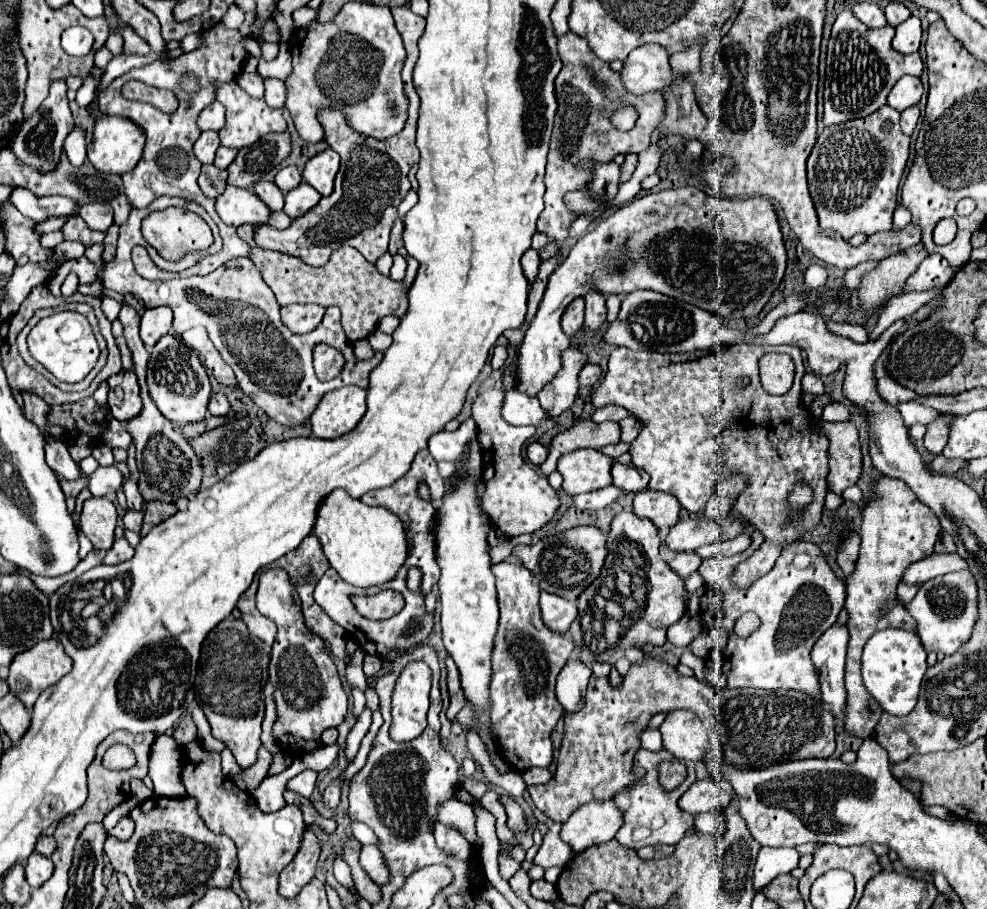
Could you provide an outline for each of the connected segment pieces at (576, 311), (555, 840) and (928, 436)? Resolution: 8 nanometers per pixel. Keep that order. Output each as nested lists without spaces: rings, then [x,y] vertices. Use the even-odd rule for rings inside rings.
[[[578,298],[568,306],[568,310],[562,316],[564,334],[566,336],[576,334],[582,328],[582,322],[584,322],[584,298]]]
[[[554,822],[550,826],[550,830],[544,834],[542,844],[540,844],[540,848],[538,848],[538,852],[536,852],[534,860],[532,860],[534,866],[540,866],[544,870],[548,870],[552,866],[562,868],[570,860],[574,850],[572,850],[570,844],[566,844],[560,838],[560,826],[562,826],[562,822]]]
[[[940,414],[938,420],[930,422],[926,426],[926,434],[924,434],[924,446],[928,452],[932,454],[940,454],[948,442],[950,436],[950,424],[952,424],[954,414]]]

